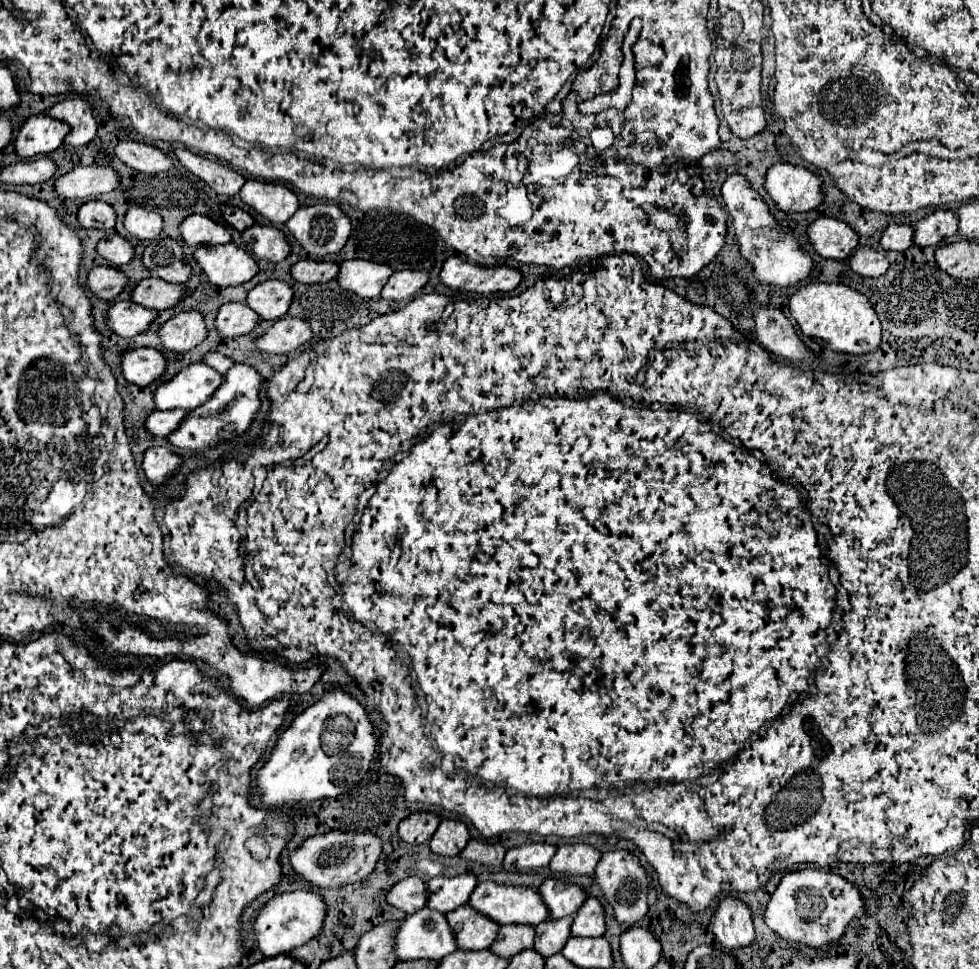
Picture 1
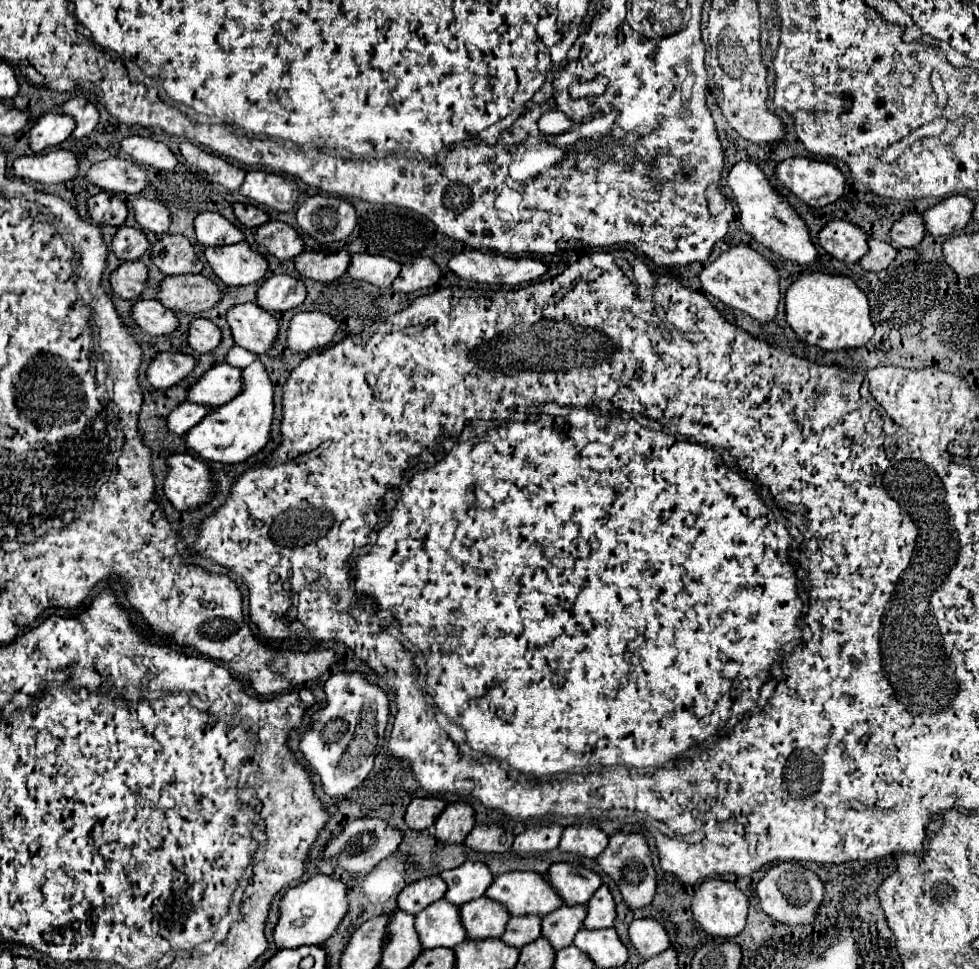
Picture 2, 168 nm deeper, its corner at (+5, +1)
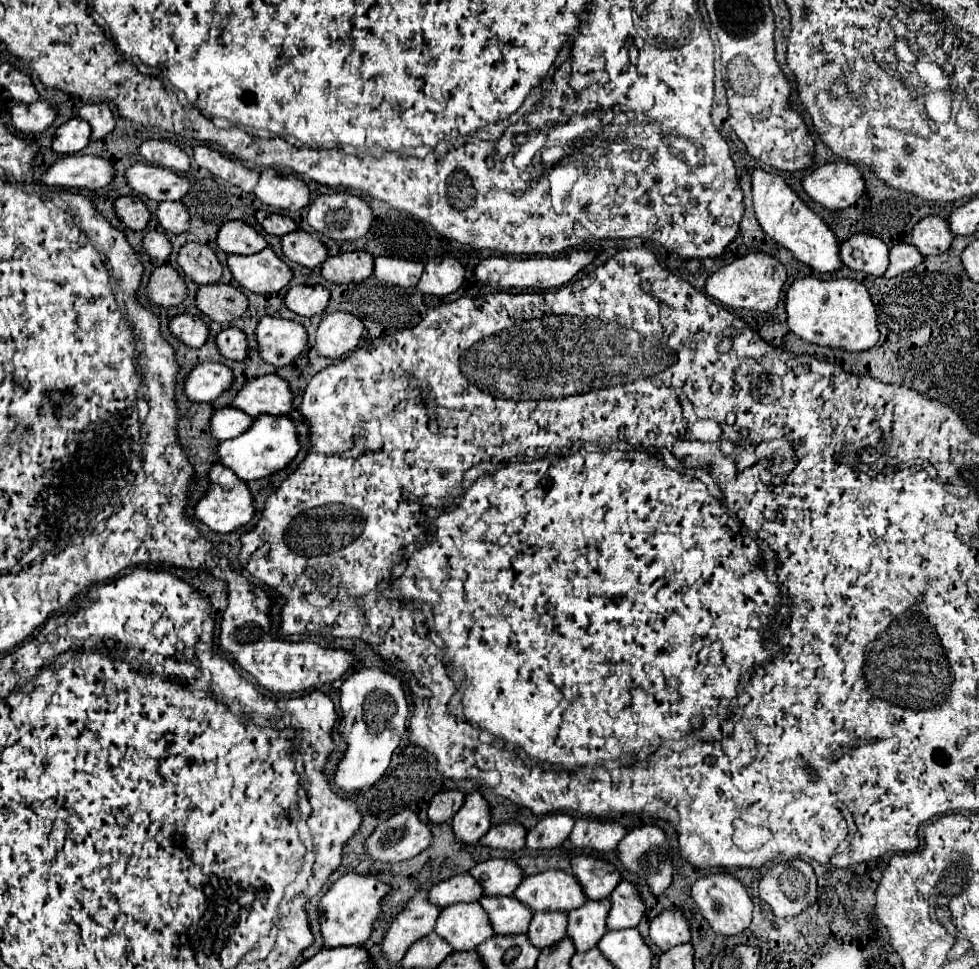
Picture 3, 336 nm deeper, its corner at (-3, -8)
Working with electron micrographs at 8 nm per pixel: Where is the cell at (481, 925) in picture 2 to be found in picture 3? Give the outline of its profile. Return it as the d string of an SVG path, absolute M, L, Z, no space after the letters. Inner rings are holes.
M482 897L480 905L488 913L494 933L506 937L526 933L532 911L514 897Z

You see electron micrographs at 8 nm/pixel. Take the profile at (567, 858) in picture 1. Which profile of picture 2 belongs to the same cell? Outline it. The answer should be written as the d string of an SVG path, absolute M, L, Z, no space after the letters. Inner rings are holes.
M570 824L564 828L560 850L580 854L584 858L596 858L608 846L608 834L594 824Z

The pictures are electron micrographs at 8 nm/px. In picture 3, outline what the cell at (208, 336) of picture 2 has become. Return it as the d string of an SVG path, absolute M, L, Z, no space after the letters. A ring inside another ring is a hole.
M228 327L216 335L216 347L222 353L222 357L232 361L242 361L248 349L246 335L236 327Z

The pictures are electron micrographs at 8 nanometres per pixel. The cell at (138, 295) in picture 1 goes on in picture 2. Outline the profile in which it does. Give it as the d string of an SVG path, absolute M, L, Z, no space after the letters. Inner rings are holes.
M202 274L166 276L158 290L158 300L176 312L200 314L212 310L222 300L222 292L216 282Z

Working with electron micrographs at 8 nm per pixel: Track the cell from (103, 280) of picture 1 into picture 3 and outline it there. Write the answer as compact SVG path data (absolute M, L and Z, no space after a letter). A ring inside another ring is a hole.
M160 265L150 275L150 281L146 287L146 297L152 305L162 305L162 307L178 305L186 297L186 283L178 275L176 269L172 269L168 265Z

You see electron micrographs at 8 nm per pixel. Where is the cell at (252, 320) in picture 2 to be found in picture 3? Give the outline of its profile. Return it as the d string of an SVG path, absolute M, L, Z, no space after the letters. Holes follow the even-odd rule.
M266 315L256 325L256 341L262 361L274 367L286 367L306 347L306 331L296 321Z

